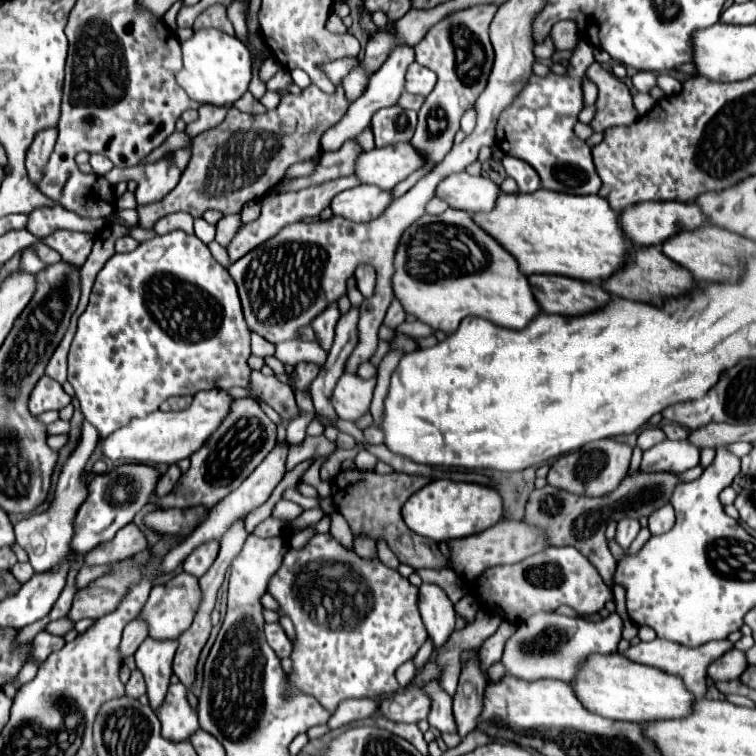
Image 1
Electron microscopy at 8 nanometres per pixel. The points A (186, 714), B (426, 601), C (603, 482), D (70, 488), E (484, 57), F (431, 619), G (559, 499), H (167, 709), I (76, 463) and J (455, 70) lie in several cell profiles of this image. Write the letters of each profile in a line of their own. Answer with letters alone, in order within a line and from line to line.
A H
B F
C
D I
E J
G

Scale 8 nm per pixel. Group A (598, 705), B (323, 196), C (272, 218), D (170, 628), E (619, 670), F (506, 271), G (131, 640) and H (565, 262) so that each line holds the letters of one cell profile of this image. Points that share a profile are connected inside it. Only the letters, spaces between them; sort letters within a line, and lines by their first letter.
A E
B C
D
F
G
H

